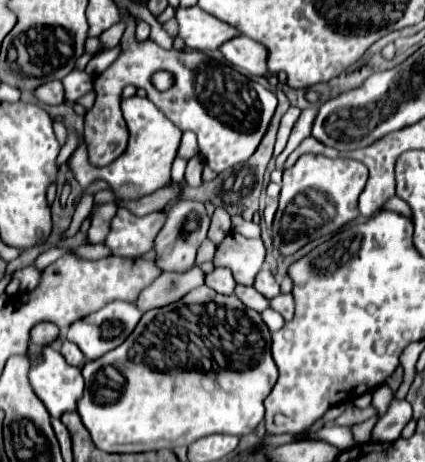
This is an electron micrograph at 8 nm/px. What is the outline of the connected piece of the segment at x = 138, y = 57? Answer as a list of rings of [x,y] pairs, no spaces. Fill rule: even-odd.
[[[130,17],[128,19],[128,29],[122,37],[122,53],[120,57],[104,71],[96,77],[96,103],[94,107],[86,113],[86,119],[84,119],[84,139],[88,143],[88,153],[90,153],[90,163],[92,165],[108,165],[112,163],[122,151],[125,151],[129,139],[129,131],[126,126],[126,122],[123,118],[121,111],[120,93],[126,85],[134,85],[134,87],[144,87],[146,93],[148,93],[148,99],[152,103],[156,103],[156,107],[160,107],[164,113],[168,113],[168,119],[180,127],[180,129],[190,129],[196,133],[198,137],[198,149],[200,149],[200,157],[204,159],[206,167],[210,167],[212,171],[216,173],[222,173],[224,169],[228,167],[234,167],[238,163],[244,163],[248,161],[248,157],[256,151],[256,147],[260,145],[266,129],[268,129],[268,123],[274,115],[274,109],[276,109],[276,95],[248,79],[246,75],[238,73],[236,69],[232,69],[230,65],[222,65],[210,57],[206,57],[204,53],[200,51],[190,51],[190,49],[184,49],[184,51],[166,51],[162,47],[158,47],[156,43],[152,41],[144,41],[144,43],[138,43],[134,39],[134,33],[132,33],[132,27],[134,27],[134,19]],[[156,71],[170,71],[174,75],[174,85],[168,89],[168,91],[158,91],[152,83],[152,75]]]

